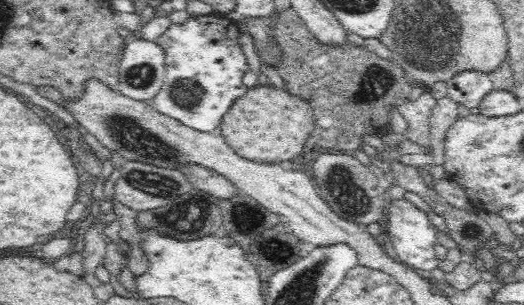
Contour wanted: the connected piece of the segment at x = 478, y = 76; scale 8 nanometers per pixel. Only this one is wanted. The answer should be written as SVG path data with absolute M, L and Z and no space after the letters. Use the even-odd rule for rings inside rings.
M473 70L461 72L446 81L446 95L457 104L473 110L493 91L489 74Z

